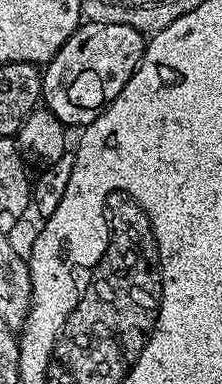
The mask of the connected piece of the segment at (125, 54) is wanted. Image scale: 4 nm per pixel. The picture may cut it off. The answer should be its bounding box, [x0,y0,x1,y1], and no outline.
[42,21,147,128]

